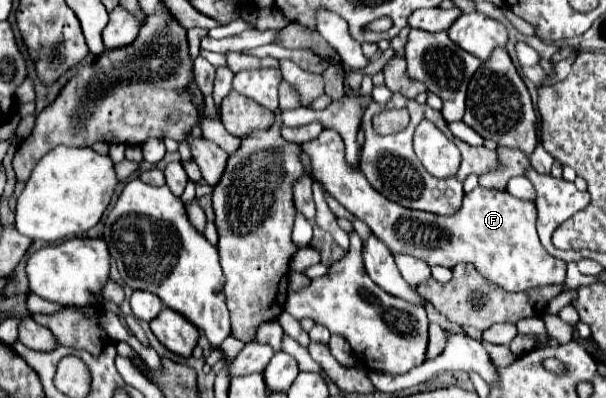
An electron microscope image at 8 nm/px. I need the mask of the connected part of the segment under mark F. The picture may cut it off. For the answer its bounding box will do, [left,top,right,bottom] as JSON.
[303,129,567,291]

